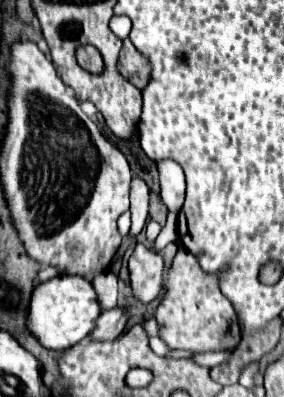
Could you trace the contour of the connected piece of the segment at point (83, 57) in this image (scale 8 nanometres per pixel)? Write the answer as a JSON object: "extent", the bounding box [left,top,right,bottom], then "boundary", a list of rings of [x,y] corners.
{"extent":[76,46,102,74],"boundary":[[[80,46],[76,50],[76,58],[78,58],[78,64],[84,70],[90,70],[92,74],[102,72],[102,68],[100,68],[100,52],[94,46]]]}

